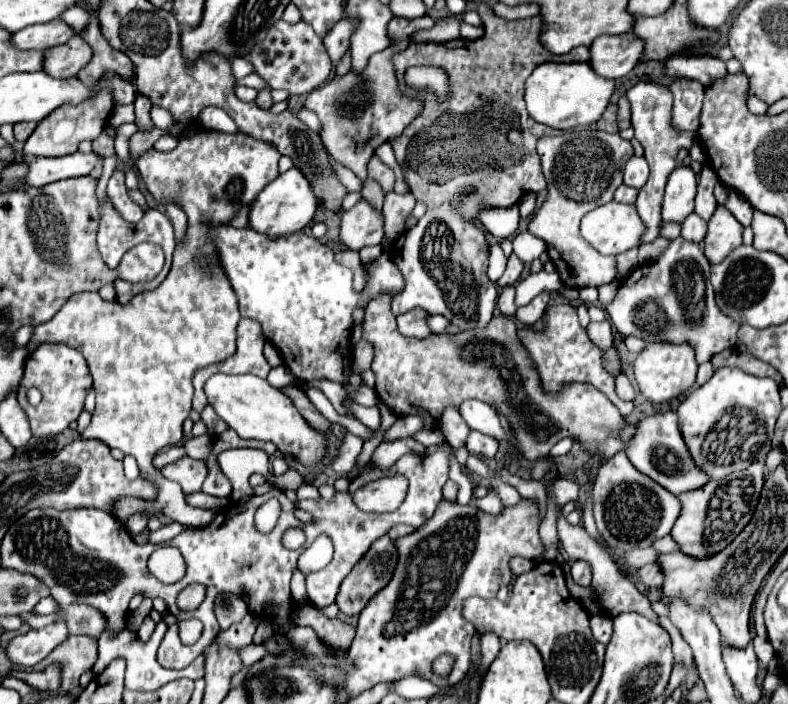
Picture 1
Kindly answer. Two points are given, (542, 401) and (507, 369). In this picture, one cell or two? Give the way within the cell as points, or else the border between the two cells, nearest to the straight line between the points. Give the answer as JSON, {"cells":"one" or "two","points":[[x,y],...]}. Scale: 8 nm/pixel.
{"cells":"one","points":[[520,391]]}

